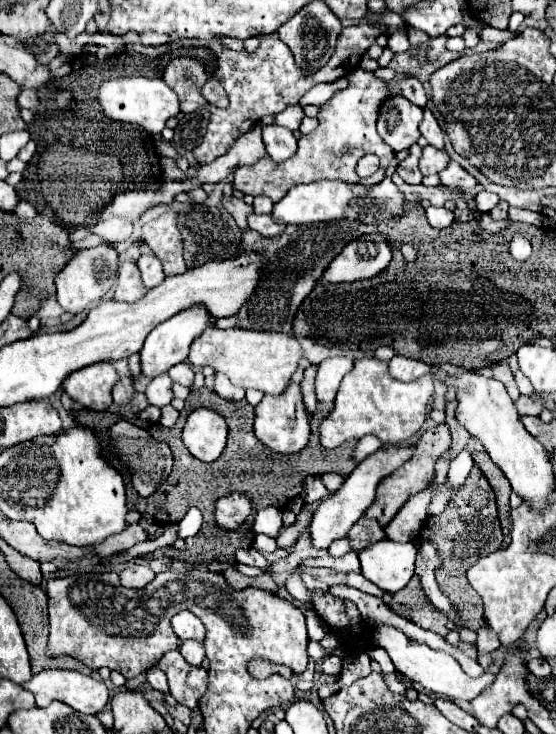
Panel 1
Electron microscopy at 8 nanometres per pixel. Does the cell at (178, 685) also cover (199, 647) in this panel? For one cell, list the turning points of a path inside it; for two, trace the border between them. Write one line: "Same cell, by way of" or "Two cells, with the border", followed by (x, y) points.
Two cells, with the border (178, 649), (189, 664), (192, 664), (194, 667), (201, 665)

